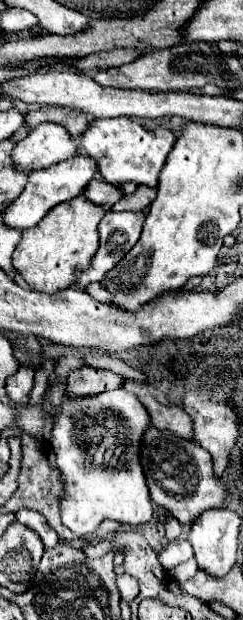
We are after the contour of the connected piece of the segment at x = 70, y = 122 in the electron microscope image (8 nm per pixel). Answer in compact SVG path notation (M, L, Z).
M46 106L46 108L40 108L36 112L28 112L26 116L26 124L30 128L42 124L42 122L56 122L56 124L62 124L64 128L68 128L70 136L74 140L80 140L82 134L88 130L88 126L92 124L92 116L82 112L82 110L72 110L72 108L60 108L60 106Z

